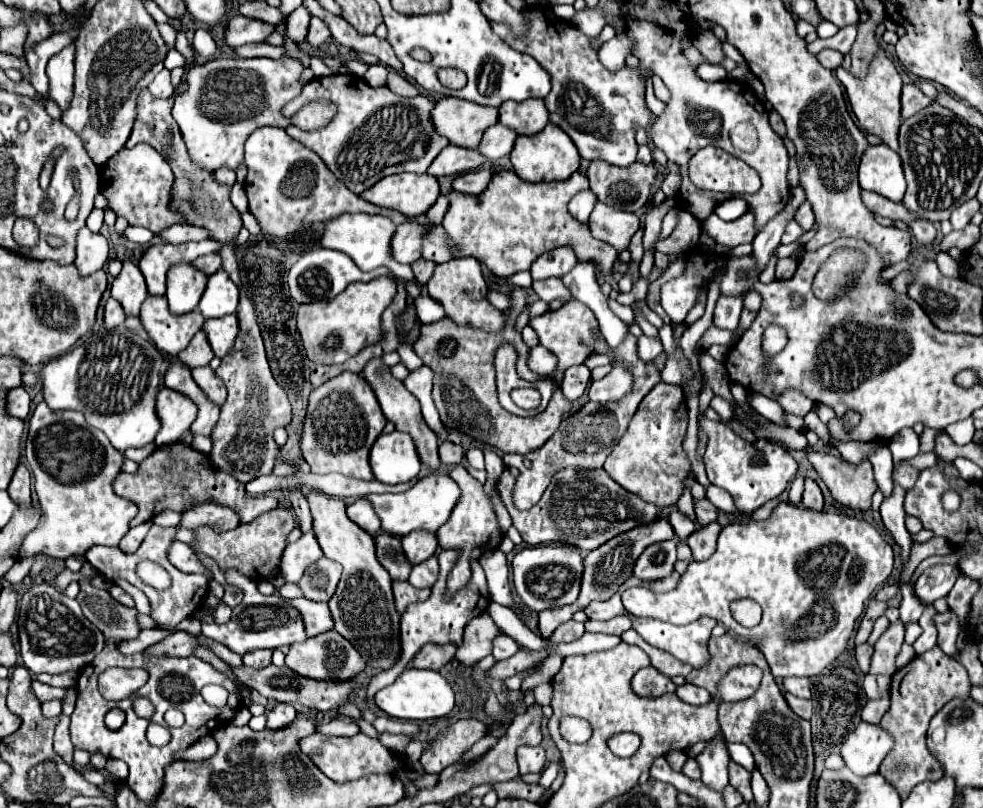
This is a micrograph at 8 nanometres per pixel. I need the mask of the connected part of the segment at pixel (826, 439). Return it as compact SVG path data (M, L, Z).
M810 411L806 417L804 417L804 423L806 423L806 427L808 429L812 429L818 437L820 437L820 441L824 443L824 445L828 445L828 447L832 447L832 441L830 441L830 433L828 433L828 427L818 419L818 415L814 413L814 411Z

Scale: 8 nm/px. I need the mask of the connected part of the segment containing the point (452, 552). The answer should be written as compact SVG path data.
M442 549L438 553L438 561L440 561L440 575L438 575L438 581L434 583L432 587L432 593L430 597L424 601L424 603L410 603L408 609L402 613L402 619L400 619L400 641L402 641L402 653L400 653L400 659L396 661L396 667L390 667L388 671L380 671L378 675L372 677L370 685L368 685L368 697L372 699L376 695L376 691L380 691L382 687L390 685L408 665L408 661L422 649L422 645L426 643L456 643L460 645L462 643L462 635L464 635L464 627L470 619L482 615L488 605L490 605L490 595L488 595L488 587L486 587L486 577L484 577L484 571L480 567L480 563L476 561L476 565L472 567L472 579L470 583L460 589L452 601L444 601L442 595L446 591L446 577L450 573L450 569L456 565L458 561L458 551L456 549Z

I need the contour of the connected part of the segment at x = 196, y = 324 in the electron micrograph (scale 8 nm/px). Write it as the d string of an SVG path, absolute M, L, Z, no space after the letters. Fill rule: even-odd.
M148 295L140 309L140 323L160 351L176 357L182 349L188 347L190 339L202 329L204 317L200 315L200 311L172 315L168 311L166 297Z

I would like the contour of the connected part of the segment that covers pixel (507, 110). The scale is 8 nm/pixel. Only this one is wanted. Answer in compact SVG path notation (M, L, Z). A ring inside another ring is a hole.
M528 99L528 101L506 101L500 105L498 121L516 131L516 135L536 135L548 123L548 111L542 99Z

